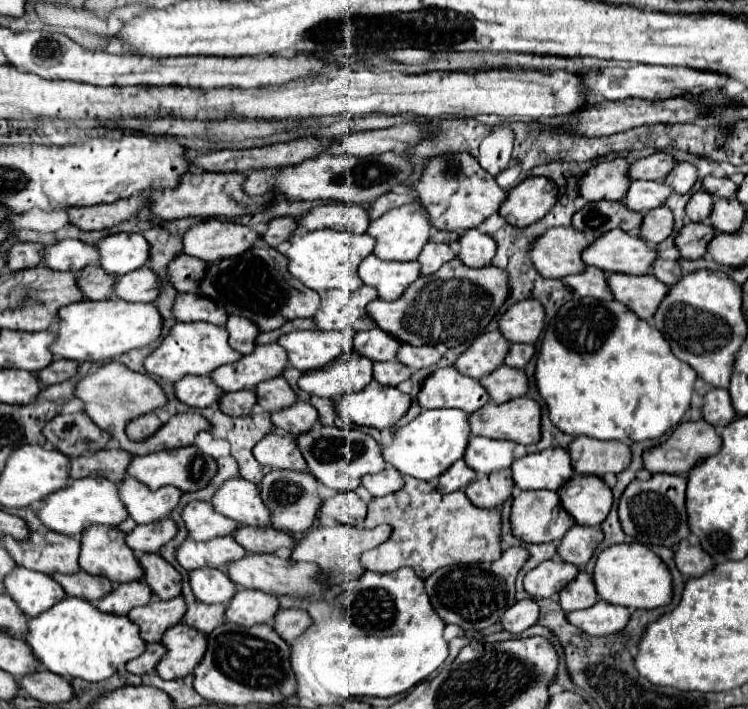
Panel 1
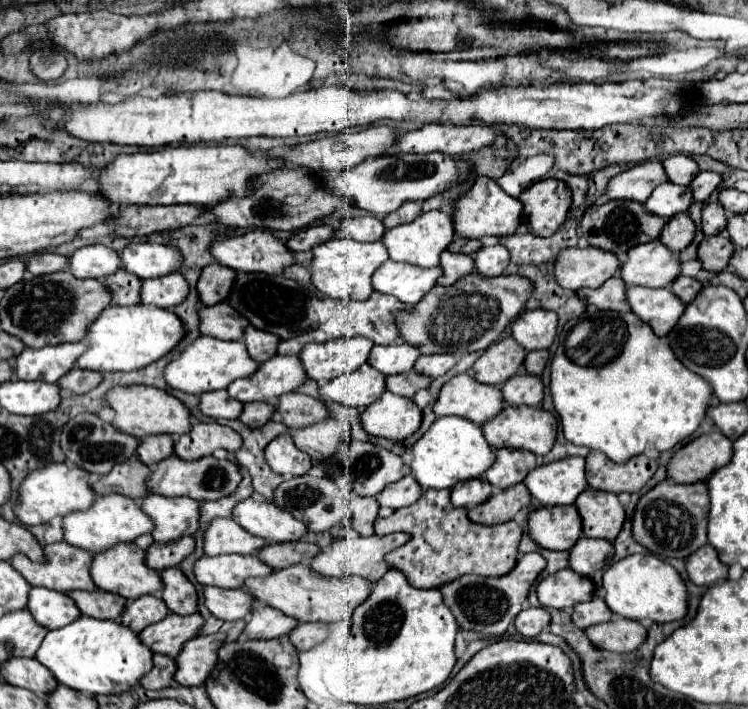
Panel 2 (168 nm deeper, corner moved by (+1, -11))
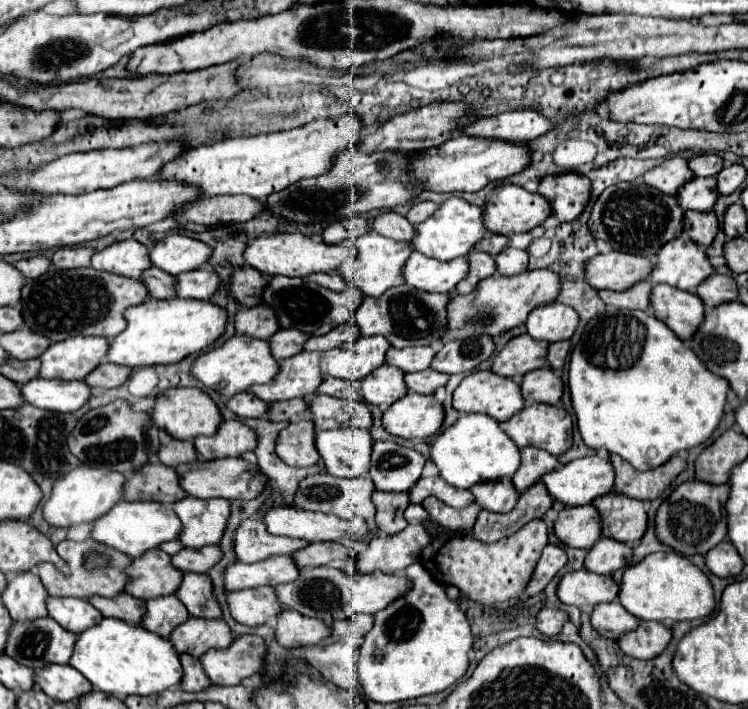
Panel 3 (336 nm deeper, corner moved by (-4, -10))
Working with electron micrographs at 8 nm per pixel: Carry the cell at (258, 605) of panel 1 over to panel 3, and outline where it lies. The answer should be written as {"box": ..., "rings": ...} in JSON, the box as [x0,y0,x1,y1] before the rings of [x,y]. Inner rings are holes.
{"box":[276,610,330,648],"rings":[[[284,610],[276,622],[276,638],[286,648],[300,648],[330,638],[330,626],[294,610]]]}

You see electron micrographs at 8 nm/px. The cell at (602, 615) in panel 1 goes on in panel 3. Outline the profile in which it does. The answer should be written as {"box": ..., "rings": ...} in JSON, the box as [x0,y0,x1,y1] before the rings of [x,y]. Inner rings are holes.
{"box":[618,620,672,660],"rings":[[[642,620],[640,626],[632,632],[626,632],[618,638],[618,646],[624,654],[638,658],[638,660],[650,660],[662,654],[662,650],[670,644],[672,630],[666,628],[660,622],[646,622]]]}

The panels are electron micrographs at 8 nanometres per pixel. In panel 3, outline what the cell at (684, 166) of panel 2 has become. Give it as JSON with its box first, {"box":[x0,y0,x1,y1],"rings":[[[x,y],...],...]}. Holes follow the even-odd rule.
{"box":[690,154,724,176],"rings":[[[702,154],[690,160],[690,168],[696,176],[716,176],[724,168],[724,160],[716,154]]]}

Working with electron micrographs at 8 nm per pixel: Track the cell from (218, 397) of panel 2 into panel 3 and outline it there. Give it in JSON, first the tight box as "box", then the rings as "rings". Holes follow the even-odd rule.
{"box":[226,392,268,418],"rings":[[[242,392],[232,396],[230,400],[226,400],[226,406],[238,414],[238,416],[246,416],[246,418],[262,418],[268,412],[268,404],[262,402],[260,398],[254,398],[254,394],[250,392]]]}

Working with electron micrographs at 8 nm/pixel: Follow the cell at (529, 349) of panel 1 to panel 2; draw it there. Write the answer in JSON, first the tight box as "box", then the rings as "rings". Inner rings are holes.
{"box":[523,351,549,375],"rings":[[[529,351],[527,357],[525,357],[525,363],[523,363],[523,369],[531,375],[541,375],[545,365],[547,365],[547,359],[549,359],[549,351]]]}

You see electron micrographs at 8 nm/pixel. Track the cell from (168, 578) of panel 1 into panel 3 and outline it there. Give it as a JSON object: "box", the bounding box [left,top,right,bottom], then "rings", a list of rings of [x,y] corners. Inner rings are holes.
{"box":[176,572,222,618],"rings":[[[186,572],[176,596],[186,604],[190,616],[222,618],[222,608],[212,592],[212,580],[206,574]]]}

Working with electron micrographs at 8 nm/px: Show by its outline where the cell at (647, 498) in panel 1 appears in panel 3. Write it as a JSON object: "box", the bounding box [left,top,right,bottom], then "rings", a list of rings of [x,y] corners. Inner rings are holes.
{"box":[656,480,730,556],"rings":[[[700,480],[684,482],[658,508],[656,536],[660,538],[660,542],[672,546],[676,552],[684,556],[706,554],[726,538],[726,516],[722,514],[722,510],[728,494],[730,494],[730,484],[714,486]]]}

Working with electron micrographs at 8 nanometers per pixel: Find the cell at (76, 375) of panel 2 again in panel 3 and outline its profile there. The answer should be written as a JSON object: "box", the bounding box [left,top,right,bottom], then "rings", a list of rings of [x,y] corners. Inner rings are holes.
{"box":[86,362,132,388],"rings":[[[104,362],[86,376],[86,384],[92,388],[118,388],[128,380],[130,372],[132,372],[130,366],[118,366],[112,362]]]}

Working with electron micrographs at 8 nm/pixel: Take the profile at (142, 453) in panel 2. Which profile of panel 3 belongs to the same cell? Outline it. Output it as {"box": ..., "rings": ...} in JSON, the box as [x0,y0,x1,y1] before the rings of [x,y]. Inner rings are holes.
{"box":[158,438,198,468],"rings":[[[168,438],[162,444],[162,448],[158,452],[158,458],[162,460],[162,464],[166,464],[170,468],[176,468],[180,464],[198,462],[198,452],[196,452],[194,442],[190,442],[190,440],[174,440],[174,438]]]}

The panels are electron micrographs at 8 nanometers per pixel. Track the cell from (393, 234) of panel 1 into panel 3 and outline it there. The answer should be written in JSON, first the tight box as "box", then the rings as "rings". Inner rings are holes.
{"box":[412,196,488,260],"rings":[[[452,196],[436,210],[436,214],[432,218],[418,224],[416,232],[418,234],[412,238],[414,250],[418,250],[426,256],[438,258],[438,260],[452,260],[452,258],[464,256],[474,248],[476,242],[480,242],[488,234],[488,230],[484,226],[484,208],[470,204],[458,196]]]}

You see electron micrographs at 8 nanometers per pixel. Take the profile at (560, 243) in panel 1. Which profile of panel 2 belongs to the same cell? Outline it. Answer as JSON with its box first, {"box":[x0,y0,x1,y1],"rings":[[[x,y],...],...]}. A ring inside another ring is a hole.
{"box":[555,247,619,289],"rings":[[[569,247],[561,249],[555,263],[555,279],[565,289],[599,287],[619,269],[619,259],[597,247]]]}

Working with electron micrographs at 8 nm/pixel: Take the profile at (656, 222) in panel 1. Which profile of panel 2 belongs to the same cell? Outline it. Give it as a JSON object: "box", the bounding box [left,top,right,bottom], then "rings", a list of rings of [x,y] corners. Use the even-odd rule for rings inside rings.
{"box":[659,213,695,253],"rings":[[[681,213],[681,215],[675,215],[673,219],[665,221],[659,241],[665,243],[665,247],[669,247],[673,253],[679,253],[691,243],[693,235],[695,235],[693,221],[689,219],[687,213]]]}

